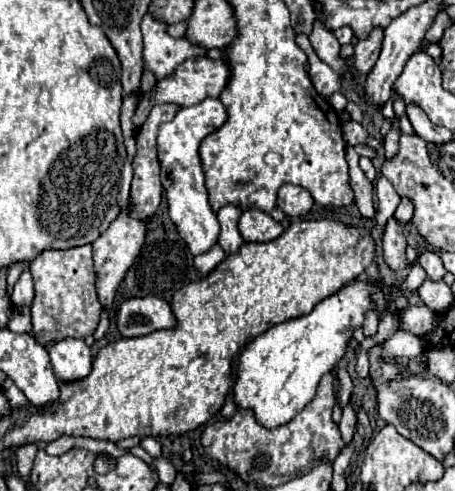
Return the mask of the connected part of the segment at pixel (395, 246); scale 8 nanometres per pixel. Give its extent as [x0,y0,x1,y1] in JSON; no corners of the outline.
[384,218,408,270]

